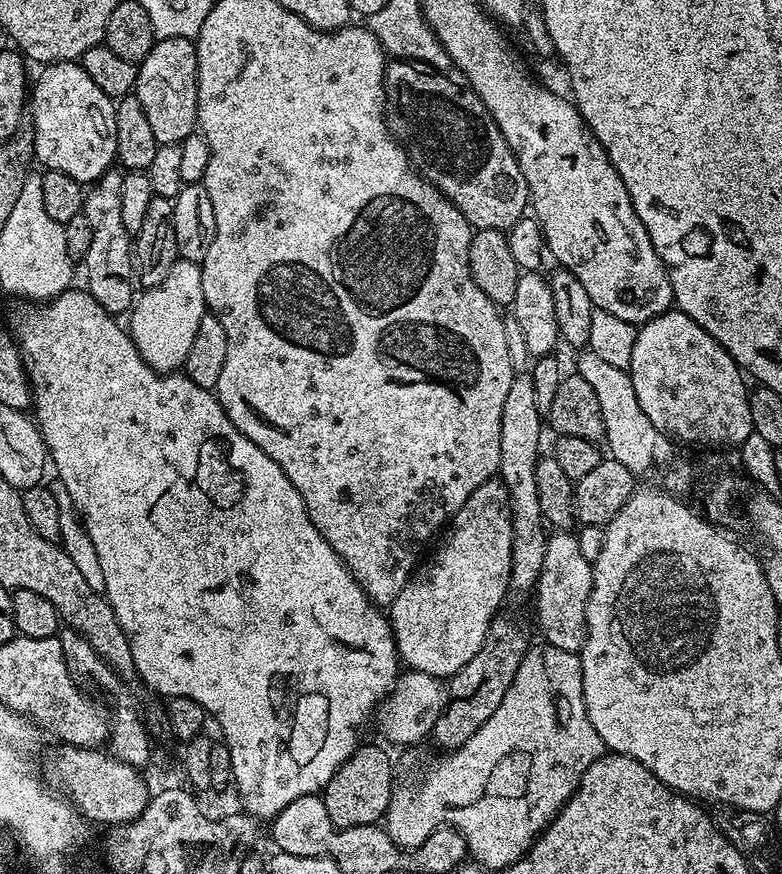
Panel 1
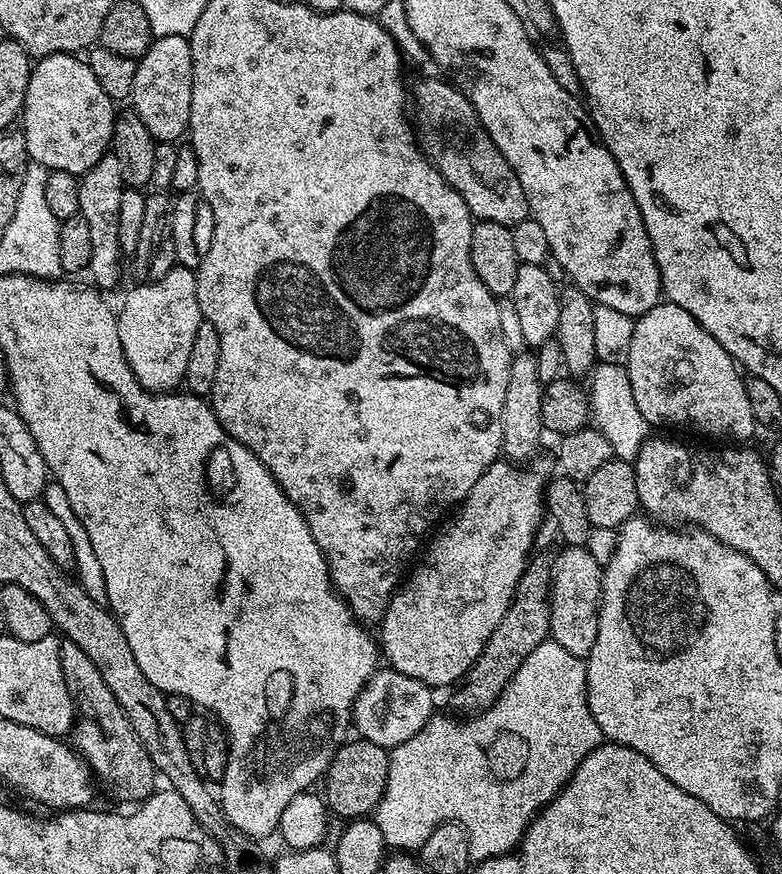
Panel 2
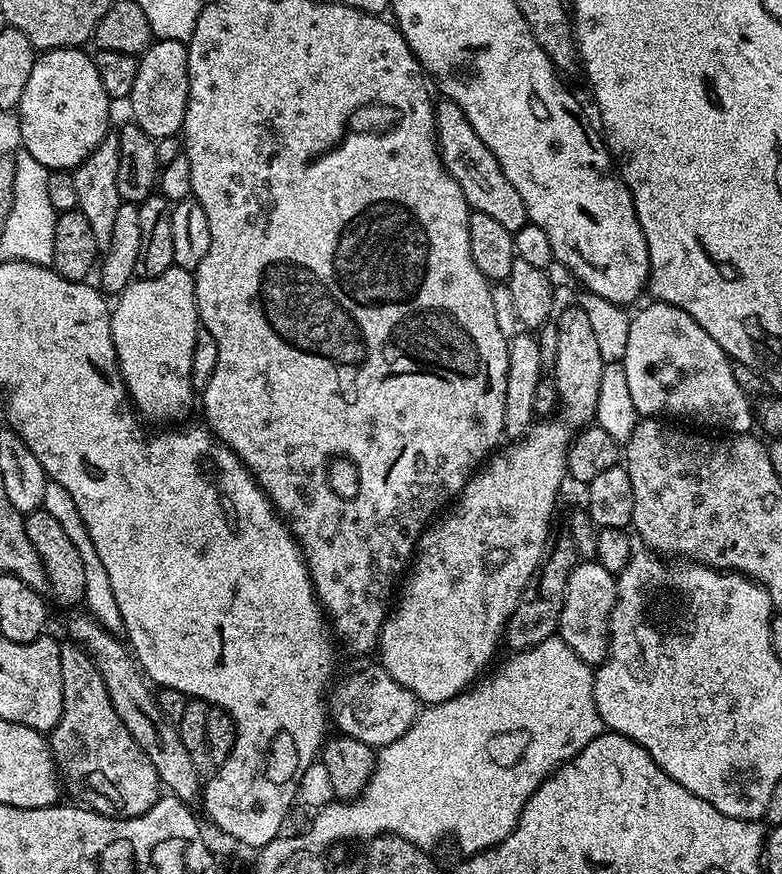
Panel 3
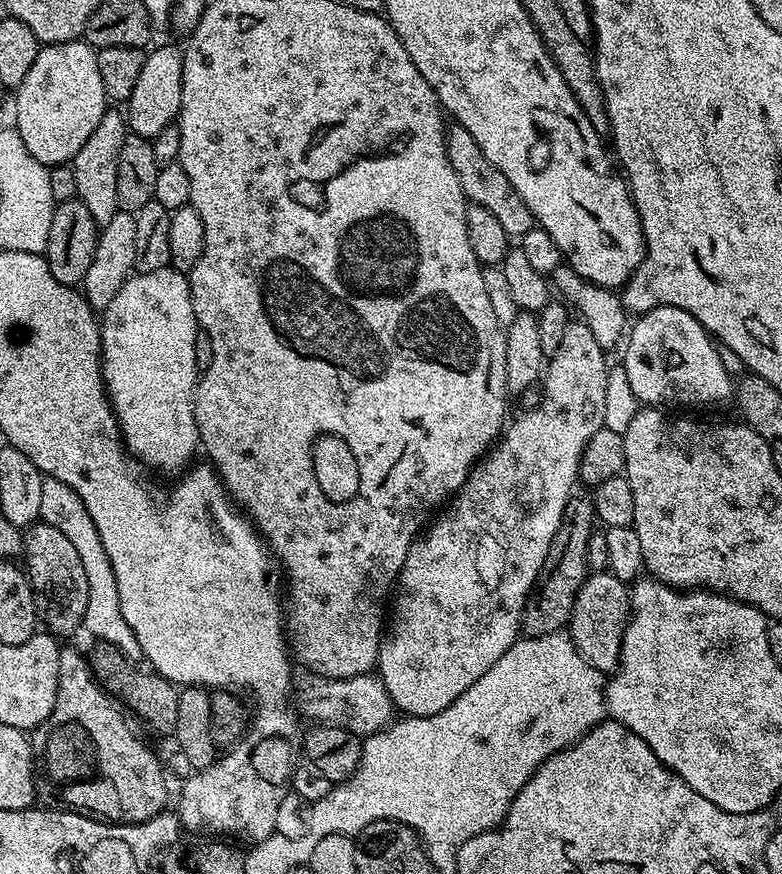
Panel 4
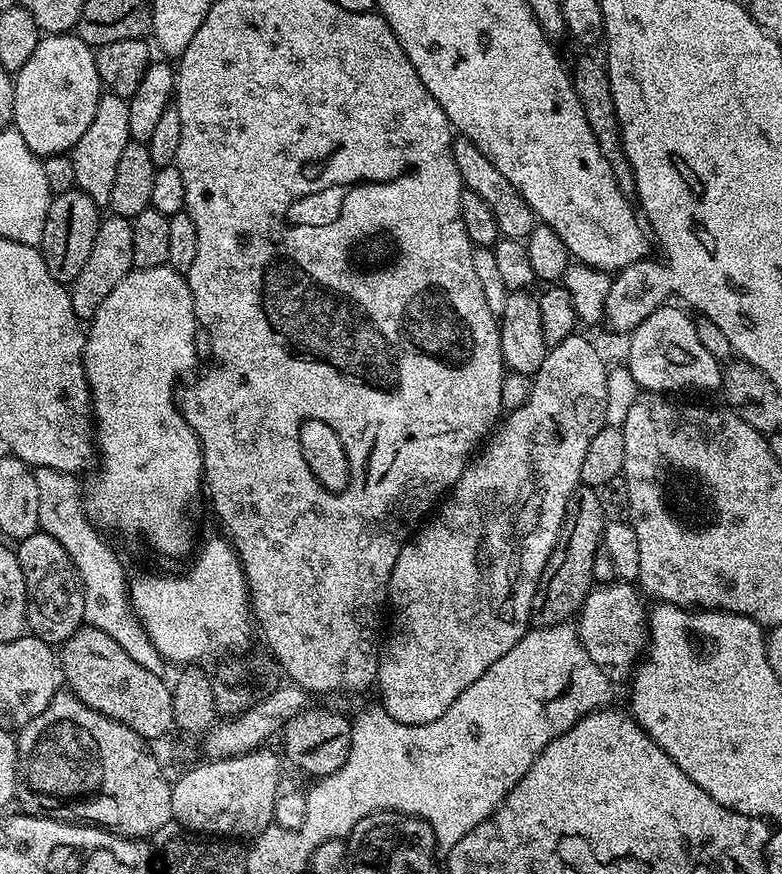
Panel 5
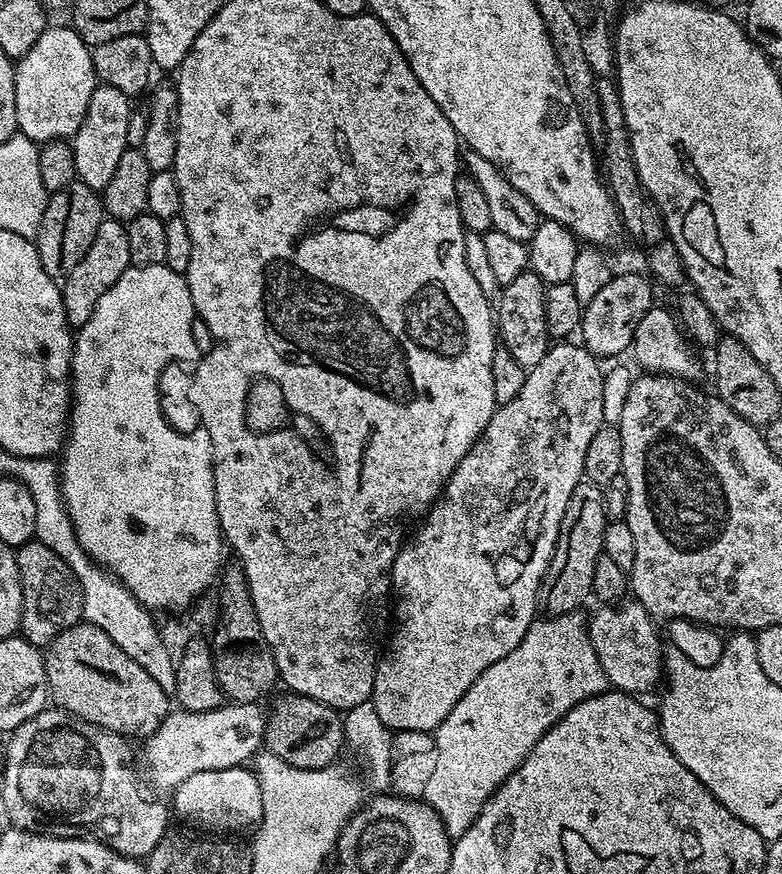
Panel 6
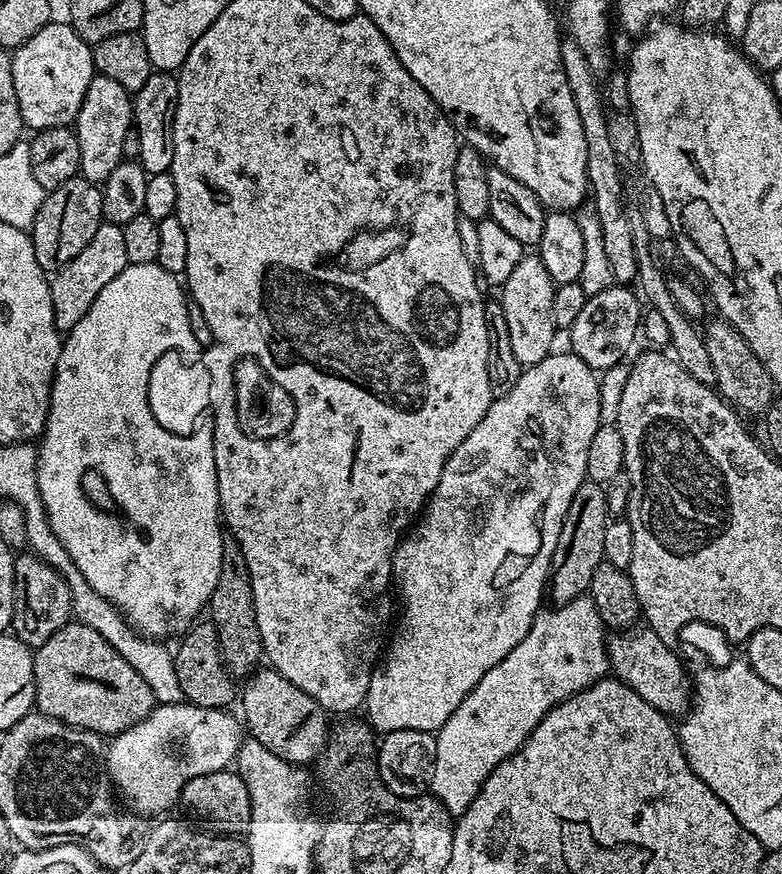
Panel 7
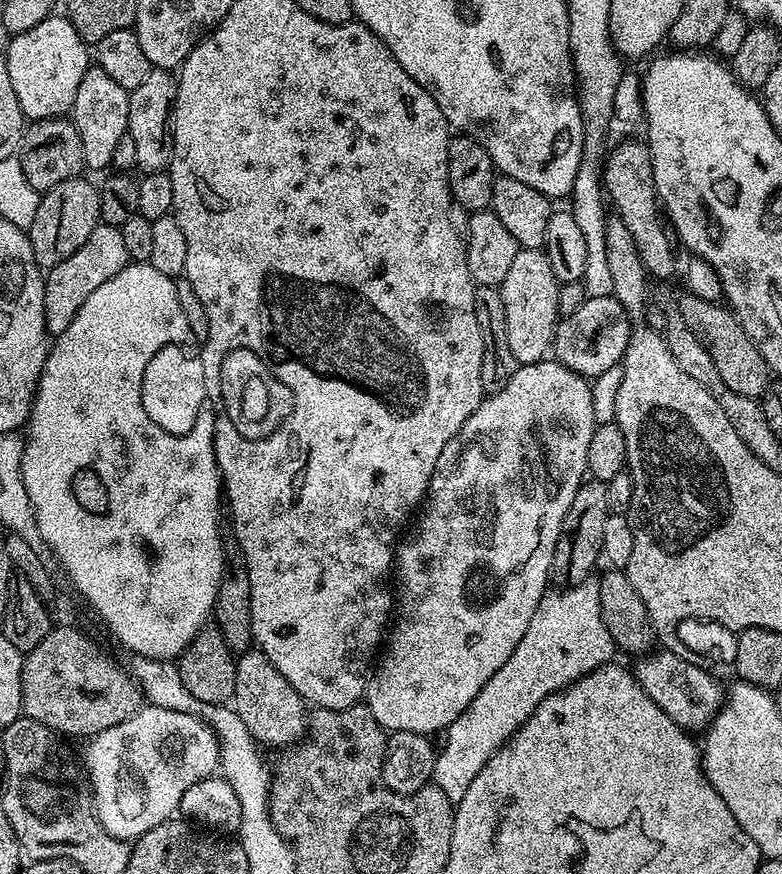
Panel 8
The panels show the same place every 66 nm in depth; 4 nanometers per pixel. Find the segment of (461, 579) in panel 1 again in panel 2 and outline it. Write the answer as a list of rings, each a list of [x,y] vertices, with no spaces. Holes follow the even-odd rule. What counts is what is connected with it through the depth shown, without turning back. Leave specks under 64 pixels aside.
[[[501,458],[488,467],[486,474],[482,474],[474,486],[470,486],[470,494],[460,501],[454,512],[456,517],[449,522],[448,529],[431,537],[428,565],[416,573],[413,571],[412,580],[410,576],[401,583],[378,625],[378,647],[383,659],[394,670],[421,680],[433,690],[447,684],[455,685],[464,679],[478,654],[482,654],[486,638],[490,638],[490,634],[494,634],[494,626],[502,622],[502,614],[506,614],[533,555],[532,543],[536,540],[540,519],[546,516],[546,476],[540,472],[516,472],[516,468],[515,463]]]

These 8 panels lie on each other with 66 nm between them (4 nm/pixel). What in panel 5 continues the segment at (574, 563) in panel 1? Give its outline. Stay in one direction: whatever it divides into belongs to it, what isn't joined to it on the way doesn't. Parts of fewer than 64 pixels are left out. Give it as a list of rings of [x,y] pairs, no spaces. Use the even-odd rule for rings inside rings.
[[[604,582],[593,587],[578,613],[578,631],[582,646],[586,646],[586,654],[590,654],[594,666],[613,682],[627,681],[633,675],[646,648],[646,607],[639,595],[641,593],[631,583]]]

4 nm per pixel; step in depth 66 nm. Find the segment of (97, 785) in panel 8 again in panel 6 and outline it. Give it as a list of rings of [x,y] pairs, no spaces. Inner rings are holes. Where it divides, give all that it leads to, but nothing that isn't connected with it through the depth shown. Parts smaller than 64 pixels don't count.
[[[225,702],[205,712],[169,711],[156,733],[143,741],[144,764],[153,782],[160,788],[175,790],[190,774],[247,765],[261,751],[264,742],[266,712],[260,707],[259,703]]]

